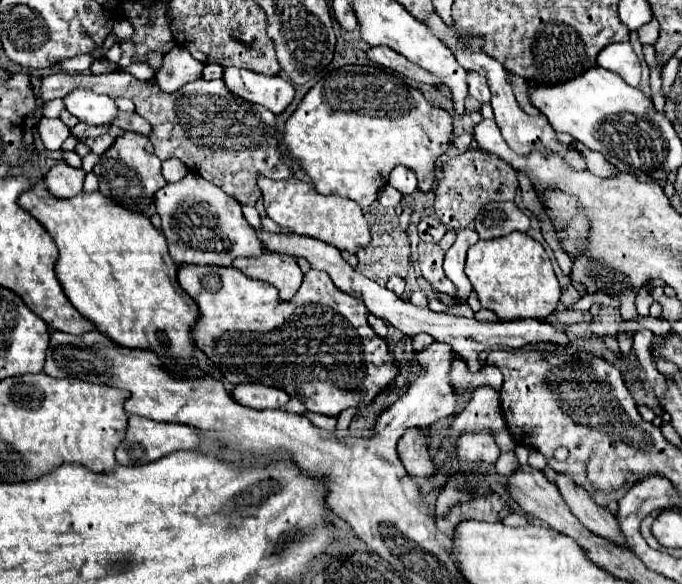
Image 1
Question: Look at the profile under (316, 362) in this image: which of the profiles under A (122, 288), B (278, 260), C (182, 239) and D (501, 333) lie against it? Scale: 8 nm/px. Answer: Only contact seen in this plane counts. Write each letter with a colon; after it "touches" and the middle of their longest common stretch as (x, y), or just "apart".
A: touches (196, 323)
B: touches (270, 283)
C: touches (223, 266)
D: touches (342, 289)

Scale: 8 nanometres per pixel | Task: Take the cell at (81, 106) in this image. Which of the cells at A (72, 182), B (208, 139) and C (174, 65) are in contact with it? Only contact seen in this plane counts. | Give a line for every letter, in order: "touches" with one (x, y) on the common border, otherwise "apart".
A: apart
B: touches (90, 89)
C: apart

